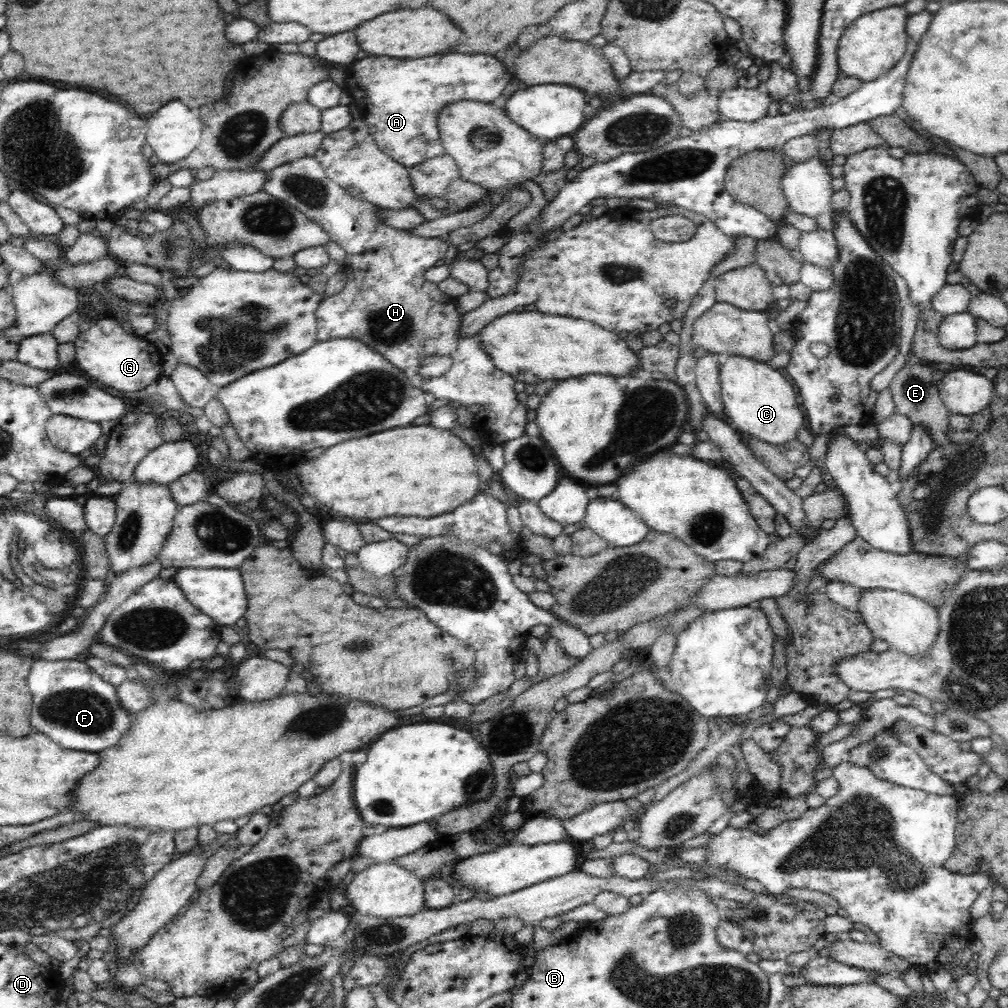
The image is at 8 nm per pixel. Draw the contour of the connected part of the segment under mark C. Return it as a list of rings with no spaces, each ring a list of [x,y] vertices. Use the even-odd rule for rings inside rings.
[[[730,355],[723,358],[719,382],[728,423],[740,434],[752,436],[768,444],[786,444],[797,438],[798,430],[807,424],[800,411],[794,386],[768,363]]]

